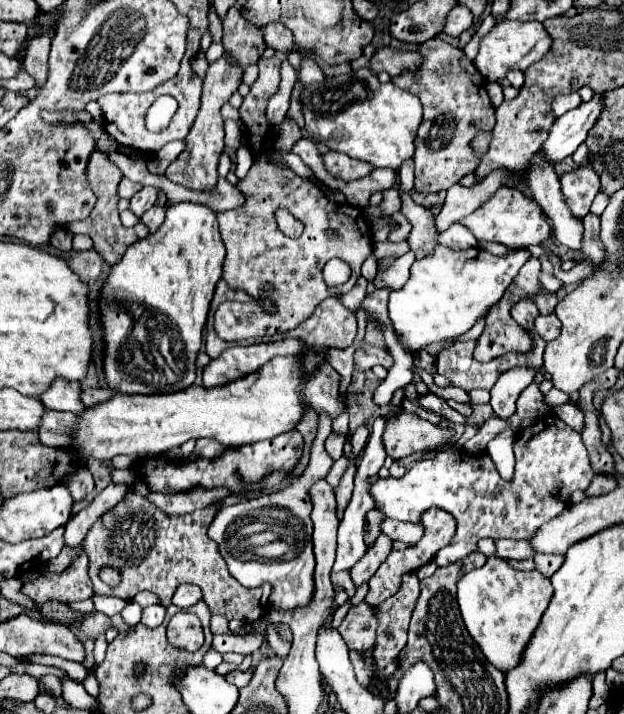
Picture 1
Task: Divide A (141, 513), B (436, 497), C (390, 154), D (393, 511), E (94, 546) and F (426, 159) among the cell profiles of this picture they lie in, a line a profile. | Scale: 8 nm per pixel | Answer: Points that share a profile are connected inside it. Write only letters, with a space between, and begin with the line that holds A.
A E
B D
C
F

